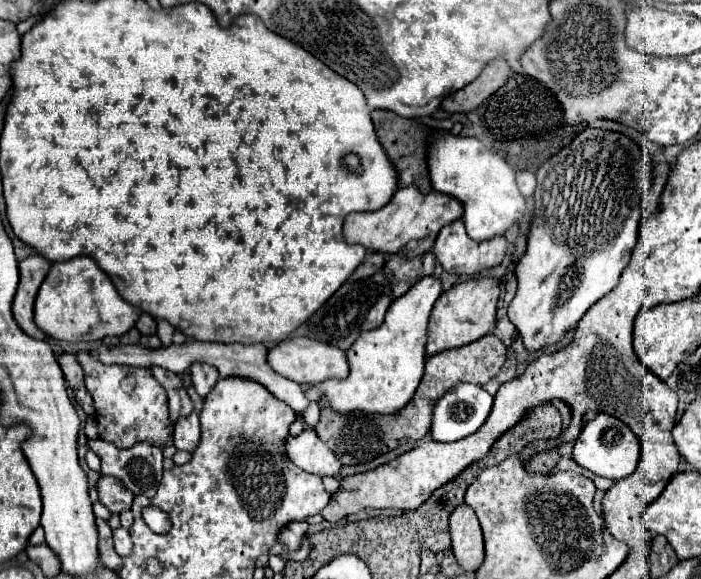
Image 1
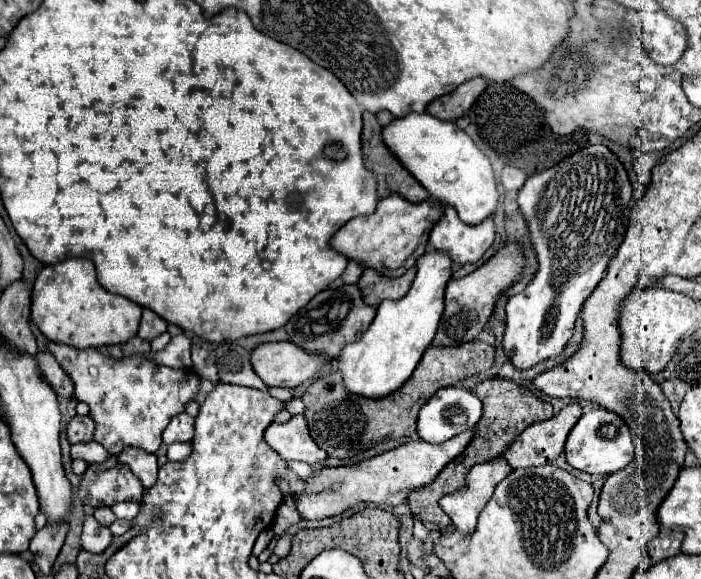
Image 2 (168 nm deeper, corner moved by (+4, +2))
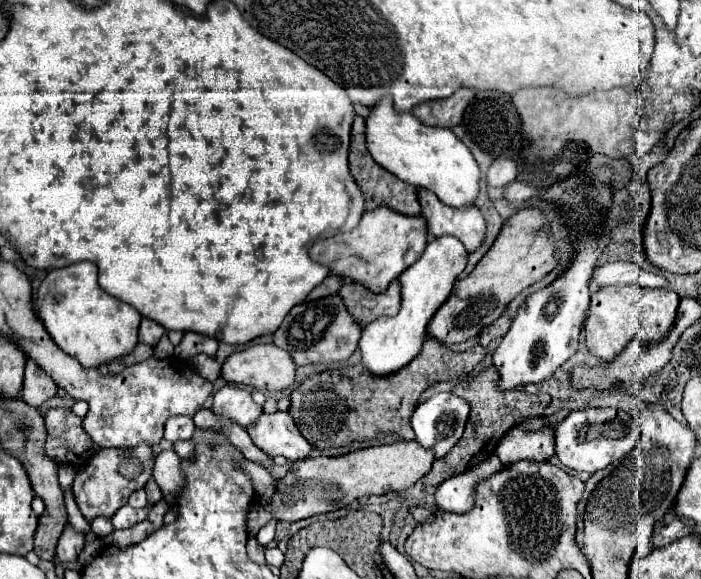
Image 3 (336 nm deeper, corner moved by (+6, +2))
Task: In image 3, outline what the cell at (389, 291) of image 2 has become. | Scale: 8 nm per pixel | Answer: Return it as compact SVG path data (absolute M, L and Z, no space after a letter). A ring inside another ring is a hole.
M393 280L387 292L381 294L371 294L355 282L343 282L337 294L341 296L345 308L349 308L351 316L359 322L361 328L375 322L381 316L395 316L401 306L401 292L397 280Z

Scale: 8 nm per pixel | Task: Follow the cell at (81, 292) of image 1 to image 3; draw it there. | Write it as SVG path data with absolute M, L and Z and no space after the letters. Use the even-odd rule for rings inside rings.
M91 262L49 270L39 286L37 314L53 342L63 352L77 358L85 368L99 368L109 364L121 356L131 354L137 346L141 314L99 288L97 268Z

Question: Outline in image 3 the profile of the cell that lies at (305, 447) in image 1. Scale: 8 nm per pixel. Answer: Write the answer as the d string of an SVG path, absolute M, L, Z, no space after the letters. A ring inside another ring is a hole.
M273 412L259 416L251 428L247 428L253 444L269 456L285 456L289 462L311 456L311 444L301 436L289 412Z

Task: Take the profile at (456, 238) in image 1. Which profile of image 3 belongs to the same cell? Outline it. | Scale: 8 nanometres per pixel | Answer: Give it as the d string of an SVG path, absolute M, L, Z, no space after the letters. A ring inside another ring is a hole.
M417 188L417 196L429 234L451 234L465 244L467 252L475 252L481 246L485 238L485 220L477 206L471 204L469 208L451 208L427 188Z

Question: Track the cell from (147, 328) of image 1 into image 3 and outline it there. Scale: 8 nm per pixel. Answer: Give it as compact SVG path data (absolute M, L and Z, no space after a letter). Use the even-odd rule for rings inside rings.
M147 318L141 320L139 342L149 344L149 346L155 346L155 344L161 340L163 334L165 334L165 328L163 328L163 326L159 326L159 324L155 324L153 320L147 320Z

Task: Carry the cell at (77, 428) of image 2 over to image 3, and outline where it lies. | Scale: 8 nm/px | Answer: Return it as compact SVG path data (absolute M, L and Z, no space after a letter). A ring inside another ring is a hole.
M51 408L45 414L45 424L47 424L45 456L55 460L55 464L85 468L87 460L95 456L85 452L99 450L95 442L85 434L81 418L75 416L71 408Z

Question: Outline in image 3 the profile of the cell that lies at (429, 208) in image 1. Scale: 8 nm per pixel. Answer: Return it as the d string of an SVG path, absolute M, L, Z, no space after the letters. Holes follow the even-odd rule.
M379 206L371 212L365 212L357 228L351 232L341 232L337 236L317 240L309 248L311 260L327 266L331 274L339 278L349 278L367 290L379 294L385 292L387 286L403 272L407 270L417 258L417 256L407 256L409 250L425 246L427 240L427 224L421 216L403 216L393 212L387 206Z

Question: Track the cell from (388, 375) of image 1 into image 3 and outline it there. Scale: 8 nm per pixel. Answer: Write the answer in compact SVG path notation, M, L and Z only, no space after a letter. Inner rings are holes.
M439 236L431 238L421 254L421 258L399 276L401 284L401 310L393 318L381 318L363 328L359 348L363 354L361 364L375 376L387 376L403 366L407 366L415 354L419 354L421 344L427 336L427 324L437 308L449 298L451 288L457 276L465 270L467 264L467 250L463 242L455 236Z

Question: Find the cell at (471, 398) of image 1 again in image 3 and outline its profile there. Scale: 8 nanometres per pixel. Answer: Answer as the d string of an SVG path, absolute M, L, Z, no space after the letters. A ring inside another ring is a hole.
M443 392L423 404L417 404L411 416L411 426L417 442L423 448L433 450L435 458L443 458L463 436L467 416L469 404L449 392Z

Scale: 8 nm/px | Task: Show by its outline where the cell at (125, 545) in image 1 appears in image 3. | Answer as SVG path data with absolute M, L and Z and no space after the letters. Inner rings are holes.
M123 506L115 512L115 516L111 518L115 530L121 530L121 528L131 528L133 524L139 524L147 518L149 514L149 508L131 508L131 506Z

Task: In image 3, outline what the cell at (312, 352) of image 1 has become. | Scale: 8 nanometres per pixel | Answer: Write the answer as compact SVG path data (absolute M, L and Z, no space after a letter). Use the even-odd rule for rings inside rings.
M255 344L245 350L233 352L221 368L221 378L225 382L253 386L257 390L285 390L295 382L295 362L287 352L277 348L275 344Z

